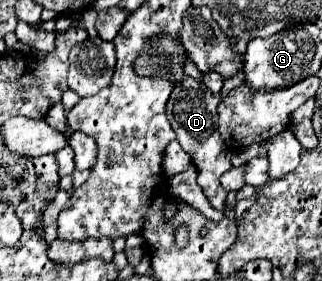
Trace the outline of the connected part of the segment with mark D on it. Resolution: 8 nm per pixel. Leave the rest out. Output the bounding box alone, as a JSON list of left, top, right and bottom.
[167,78,231,210]

